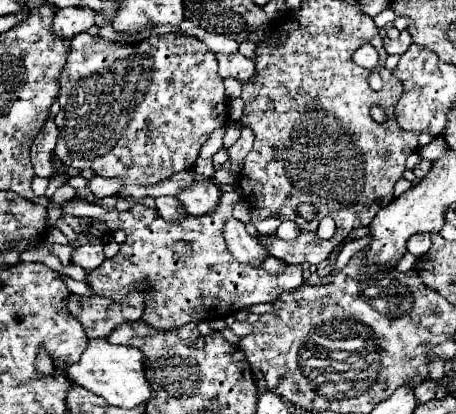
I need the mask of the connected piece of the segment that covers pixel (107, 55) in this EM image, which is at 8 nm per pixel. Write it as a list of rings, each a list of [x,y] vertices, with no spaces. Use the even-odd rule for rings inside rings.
[[[87,32],[77,34],[71,38],[69,42],[69,56],[67,56],[67,64],[61,70],[59,76],[59,102],[61,102],[61,110],[55,118],[55,124],[59,128],[59,138],[57,138],[57,148],[55,154],[59,158],[89,158],[91,160],[91,168],[95,170],[95,174],[105,176],[105,178],[121,178],[125,180],[125,184],[139,184],[139,186],[151,186],[157,182],[167,180],[169,176],[181,172],[181,170],[189,170],[195,166],[195,160],[201,152],[201,146],[209,140],[209,136],[217,130],[223,128],[227,122],[227,98],[225,98],[225,86],[223,86],[223,78],[217,74],[217,58],[215,54],[199,40],[193,40],[191,36],[185,34],[163,34],[163,36],[151,36],[149,40],[143,40],[135,46],[125,46],[119,42],[109,42],[101,36],[91,36]],[[175,96],[185,96],[187,100],[179,100],[175,104]]]

